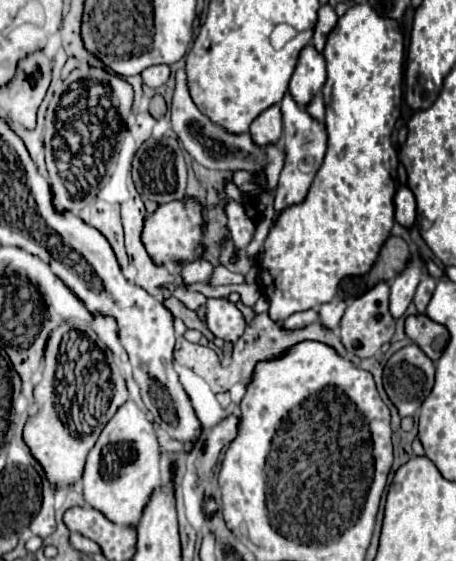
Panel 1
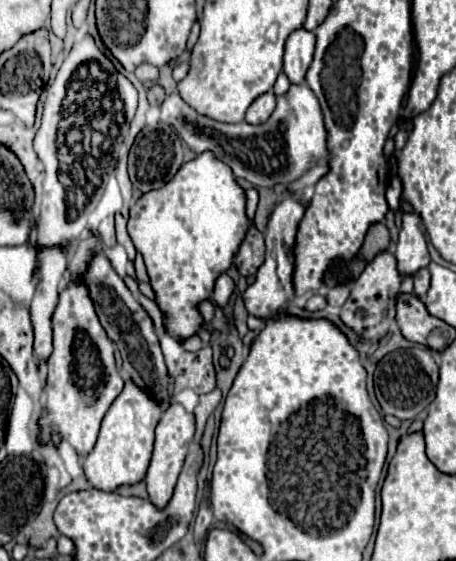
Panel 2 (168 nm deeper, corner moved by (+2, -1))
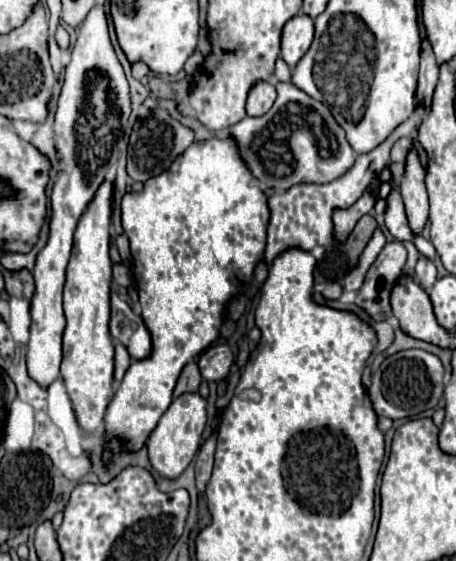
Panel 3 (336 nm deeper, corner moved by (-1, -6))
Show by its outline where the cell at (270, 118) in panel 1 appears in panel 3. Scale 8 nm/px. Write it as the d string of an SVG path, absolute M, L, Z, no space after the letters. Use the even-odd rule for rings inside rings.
M271 83L253 85L253 89L249 91L249 97L247 97L247 115L251 115L251 117L265 115L273 107L275 97L277 97L277 91Z

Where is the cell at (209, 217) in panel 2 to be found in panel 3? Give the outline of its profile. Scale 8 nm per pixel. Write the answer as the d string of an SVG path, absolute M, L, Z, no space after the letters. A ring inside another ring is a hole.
M213 137L209 141L199 141L199 143L193 143L183 155L179 155L175 159L175 163L171 165L169 169L169 175L167 171L157 175L157 177L151 177L143 191L141 193L127 193L121 201L121 217L123 217L123 229L131 241L131 255L133 255L133 281L139 289L139 303L141 303L141 309L143 309L143 319L145 319L145 325L151 333L151 339L153 339L153 353L149 359L145 361L133 361L131 367L127 369L115 397L111 399L109 403L109 409L107 409L107 415L105 415L105 449L103 449L103 465L111 465L113 461L113 451L109 449L109 443L115 439L123 445L123 451L125 453L133 453L133 451L139 451L145 447L149 435L153 433L155 425L159 423L161 415L167 411L167 407L171 405L171 395L173 395L173 387L177 383L177 377L181 373L181 369L193 359L193 357L199 357L219 335L219 327L223 323L223 309L225 305L229 303L229 299L239 293L241 289L241 283L239 283L239 277L237 275L243 275L243 279L251 279L253 277L253 269L257 265L259 259L263 259L263 249L265 249L265 237L267 237L267 221L269 221L269 209L267 209L267 197L265 193L259 189L259 187L253 187L253 177L249 173L249 169L245 167L243 159L239 157L237 153L237 147L235 147L235 141L233 139L219 139L219 137Z

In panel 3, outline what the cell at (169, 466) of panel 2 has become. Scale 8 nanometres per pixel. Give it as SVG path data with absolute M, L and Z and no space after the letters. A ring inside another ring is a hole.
M185 393L177 399L173 399L169 409L163 413L159 425L155 427L155 431L151 433L151 437L147 441L149 461L161 477L177 479L187 469L191 459L195 457L195 453L199 449L203 429L205 429L205 421L207 421L205 405L207 403L199 393Z

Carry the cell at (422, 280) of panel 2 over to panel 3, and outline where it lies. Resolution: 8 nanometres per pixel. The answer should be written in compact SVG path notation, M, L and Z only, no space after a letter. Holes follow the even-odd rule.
M421 257L419 263L417 263L417 267L415 267L415 281L417 281L425 291L429 291L429 289L433 287L435 279L437 279L437 269L435 269L435 265L433 265L429 259Z

